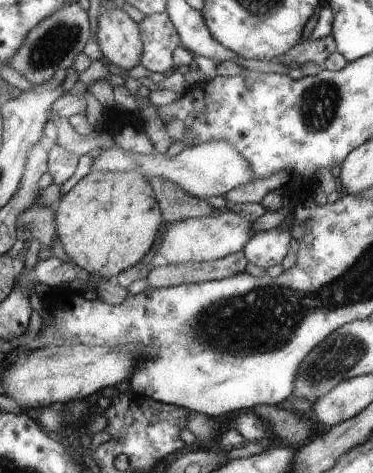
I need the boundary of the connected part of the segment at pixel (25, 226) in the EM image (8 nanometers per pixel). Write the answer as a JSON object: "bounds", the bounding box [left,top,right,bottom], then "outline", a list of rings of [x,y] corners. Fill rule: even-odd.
{"bounds":[16,195,58,246],"outline":[[[39,195],[37,196],[37,201],[33,205],[32,208],[29,210],[26,210],[25,212],[22,212],[19,214],[16,220],[17,230],[16,235],[17,239],[20,241],[26,242],[26,245],[30,244],[30,240],[32,239],[38,239],[40,241],[41,246],[53,246],[52,241],[54,241],[56,237],[56,229],[58,226],[55,222],[55,214],[53,213],[53,210],[51,207],[41,207],[38,203],[39,201]]]}

